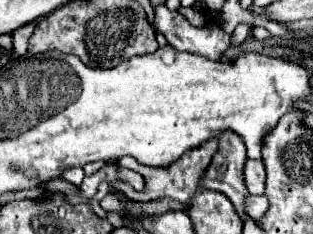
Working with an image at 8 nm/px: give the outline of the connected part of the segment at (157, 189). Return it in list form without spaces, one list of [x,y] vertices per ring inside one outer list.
[[[208,139],[206,143],[202,143],[202,145],[198,145],[196,149],[192,149],[192,151],[186,151],[180,159],[176,159],[170,167],[144,167],[144,165],[140,165],[136,159],[132,159],[132,157],[122,157],[118,163],[120,163],[120,167],[126,167],[126,169],[132,169],[132,171],[136,171],[136,173],[140,173],[142,177],[144,177],[144,189],[142,191],[136,191],[134,187],[130,187],[130,185],[122,185],[120,181],[116,181],[116,183],[112,183],[112,187],[116,189],[116,191],[120,191],[120,193],[124,193],[128,199],[132,199],[132,201],[152,201],[152,199],[156,199],[156,197],[164,197],[164,195],[168,195],[168,197],[174,197],[176,201],[190,201],[194,195],[196,195],[196,191],[198,191],[198,181],[200,181],[200,175],[204,173],[204,167],[208,167],[208,159],[212,159],[212,155],[216,153],[216,139]]]

